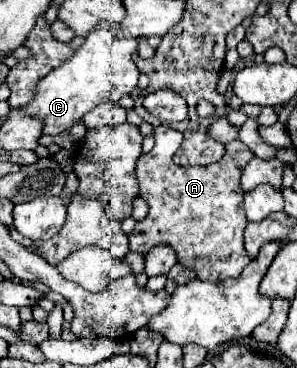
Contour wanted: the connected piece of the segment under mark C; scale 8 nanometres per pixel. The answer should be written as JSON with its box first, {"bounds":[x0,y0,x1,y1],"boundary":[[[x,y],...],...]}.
{"bounds":[22,27,138,135],"boundary":[[[96,27],[86,35],[82,47],[60,67],[52,69],[36,85],[36,95],[32,103],[24,105],[22,111],[28,117],[42,121],[42,133],[58,135],[68,131],[78,123],[90,109],[106,103],[118,101],[138,85],[138,67],[134,65],[134,53],[138,51],[136,39],[118,39],[108,27]]]}

